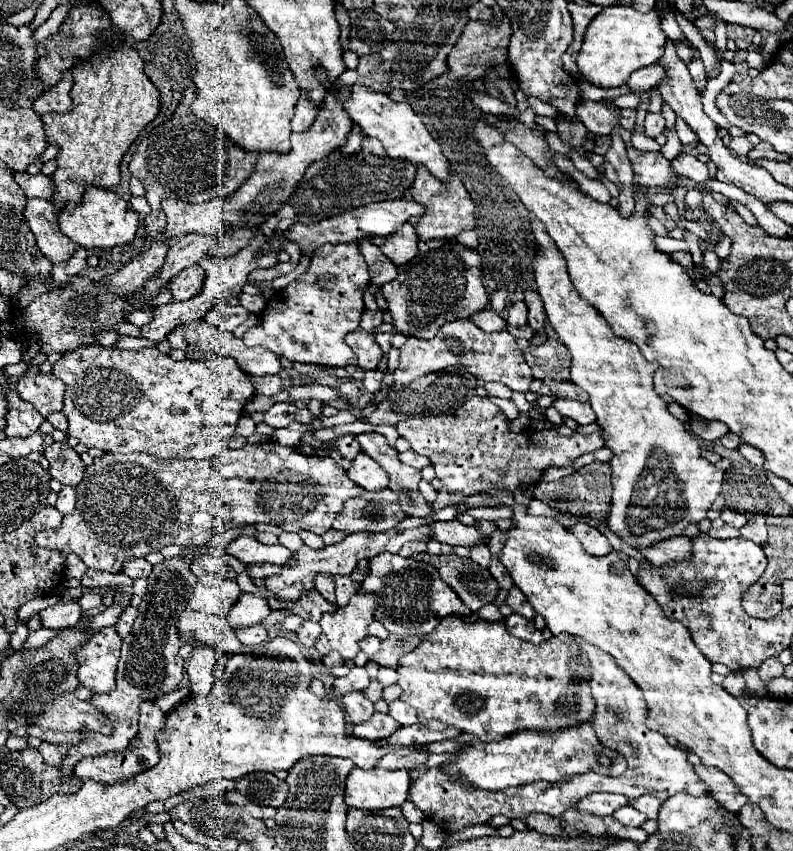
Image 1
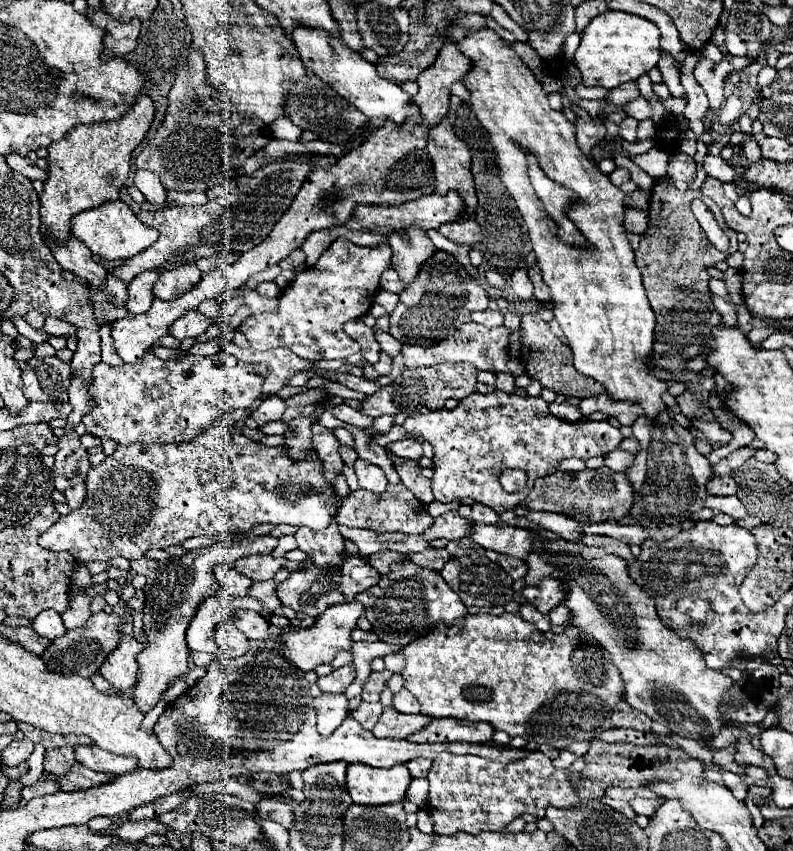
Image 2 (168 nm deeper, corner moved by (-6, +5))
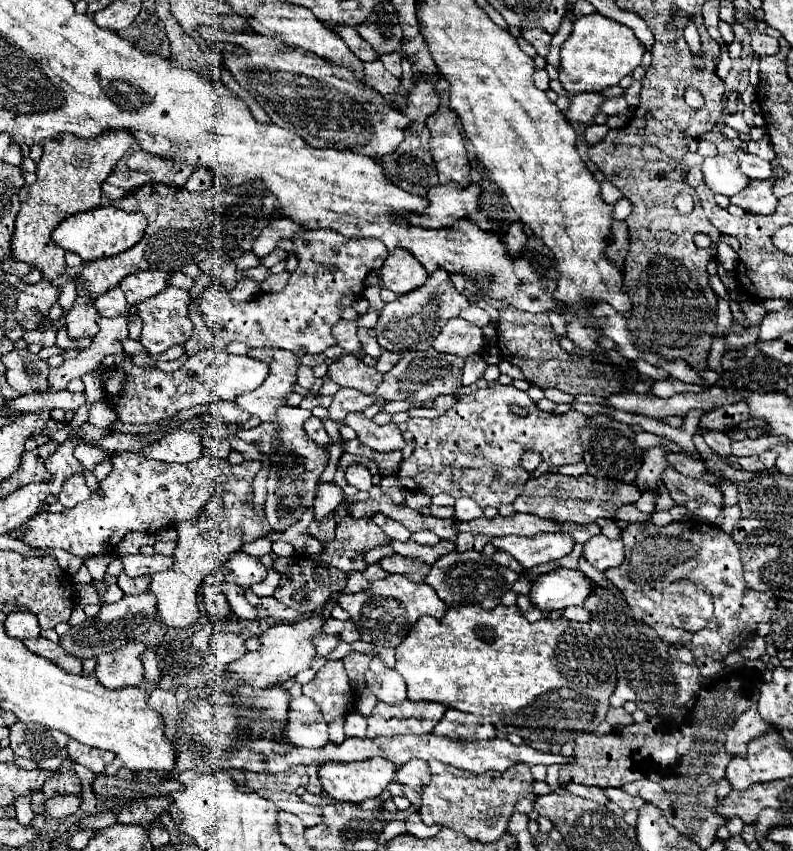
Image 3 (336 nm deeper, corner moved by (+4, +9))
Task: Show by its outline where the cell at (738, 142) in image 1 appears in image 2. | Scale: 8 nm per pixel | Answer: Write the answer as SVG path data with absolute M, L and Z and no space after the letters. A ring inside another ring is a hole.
M748 137L748 139L746 139L742 151L744 151L744 157L746 157L750 163L762 159L762 155L760 155L760 147L758 147L758 143L756 143L754 137Z

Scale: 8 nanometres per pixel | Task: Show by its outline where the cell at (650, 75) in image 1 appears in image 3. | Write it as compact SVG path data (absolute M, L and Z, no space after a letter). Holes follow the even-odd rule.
M580 93L572 97L572 105L570 109L564 113L564 117L568 121L578 121L578 123L586 123L590 125L596 117L596 113L600 113L602 103L606 101L606 97L602 93Z

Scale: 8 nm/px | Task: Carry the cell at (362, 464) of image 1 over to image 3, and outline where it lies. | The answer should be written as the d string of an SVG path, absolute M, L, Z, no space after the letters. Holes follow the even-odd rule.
M356 463L346 469L346 481L360 491L368 491L372 487L372 473L366 465Z

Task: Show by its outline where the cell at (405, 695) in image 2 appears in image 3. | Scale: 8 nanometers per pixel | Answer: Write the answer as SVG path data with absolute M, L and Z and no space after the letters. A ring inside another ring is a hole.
M386 669L384 673L376 675L374 685L370 687L374 691L374 695L382 701L382 703L402 703L406 701L406 687L404 687L404 679L400 679L400 675L394 669Z

